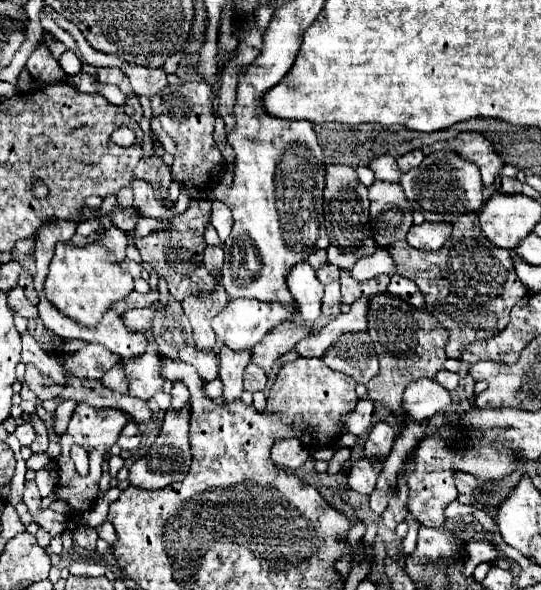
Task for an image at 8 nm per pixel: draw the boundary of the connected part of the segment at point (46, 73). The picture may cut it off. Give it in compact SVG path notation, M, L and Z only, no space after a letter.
M41 44L37 50L31 52L25 68L31 72L31 76L40 86L63 83L67 80L67 74L59 66L59 62L53 58L53 54L47 52L45 44Z

